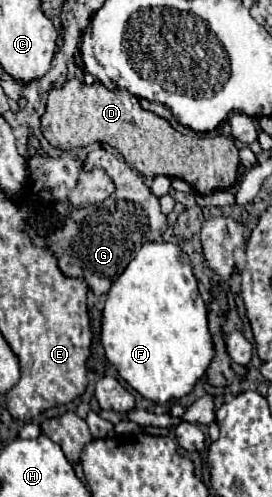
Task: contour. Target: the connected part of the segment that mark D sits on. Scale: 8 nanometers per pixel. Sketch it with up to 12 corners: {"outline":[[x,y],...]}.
{"outline":[[70,79],[42,133],[114,147],[146,177],[208,195],[238,175],[232,137],[190,137],[128,91]]}

